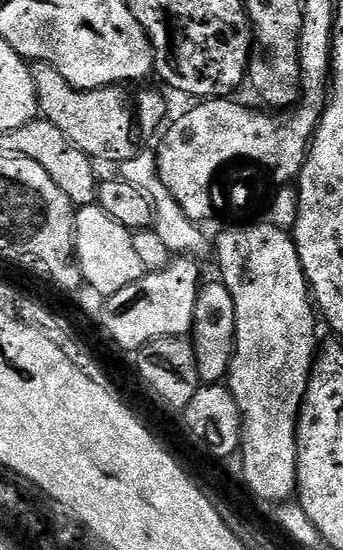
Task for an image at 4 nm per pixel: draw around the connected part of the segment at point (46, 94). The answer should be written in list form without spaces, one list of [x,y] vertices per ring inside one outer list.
[[[40,61],[31,65],[31,74],[42,120],[65,131],[71,142],[96,162],[122,163],[133,159],[150,146],[147,144],[151,136],[164,128],[163,116],[167,113],[167,105],[155,89],[143,89],[147,87],[135,83],[106,85],[100,89],[75,89],[54,67]]]

